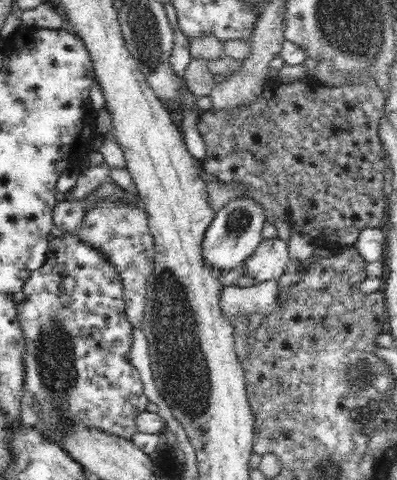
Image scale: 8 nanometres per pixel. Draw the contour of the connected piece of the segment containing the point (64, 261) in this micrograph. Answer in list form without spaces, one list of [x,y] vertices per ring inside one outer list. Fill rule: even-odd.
[[[65,233],[64,237],[49,238],[50,243],[47,247],[46,259],[42,265],[31,271],[23,285],[24,300],[17,303],[18,321],[21,327],[22,338],[25,340],[23,349],[23,366],[25,369],[25,382],[28,390],[34,394],[34,410],[38,411],[38,423],[36,427],[41,429],[43,435],[49,437],[51,441],[58,443],[60,433],[56,433],[56,424],[58,422],[72,422],[72,424],[86,424],[87,427],[102,429],[109,435],[118,435],[124,439],[133,441],[134,433],[137,432],[135,419],[146,409],[149,399],[143,390],[143,381],[138,374],[138,368],[134,367],[130,357],[131,343],[133,342],[133,327],[129,315],[126,314],[125,307],[125,287],[122,283],[120,272],[116,270],[113,263],[109,263],[104,252],[100,248],[95,248],[86,239],[78,237],[75,233]]]

